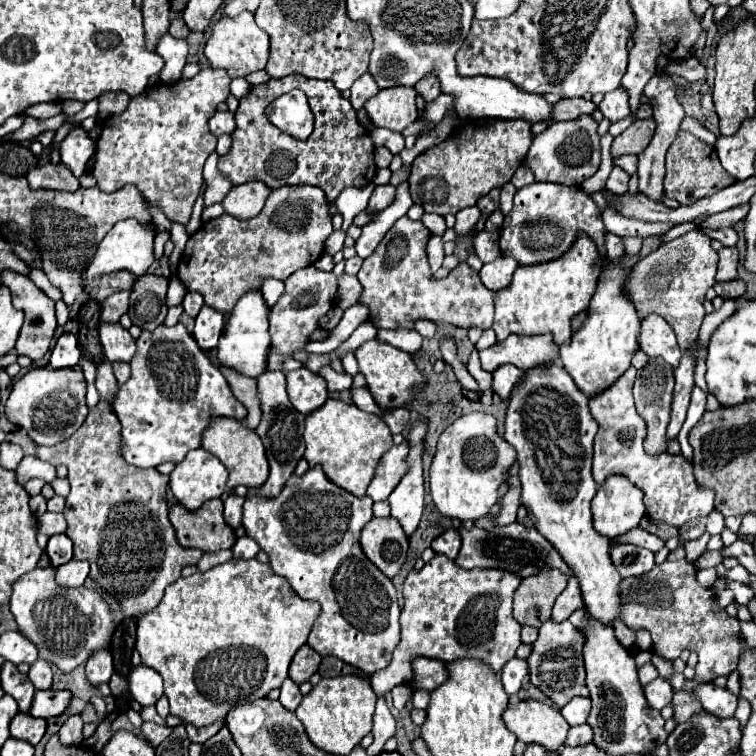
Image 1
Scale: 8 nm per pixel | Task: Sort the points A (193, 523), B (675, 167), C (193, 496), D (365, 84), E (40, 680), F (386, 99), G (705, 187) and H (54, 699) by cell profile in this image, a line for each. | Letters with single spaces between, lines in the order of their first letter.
A
B G
C
D
E
F
H

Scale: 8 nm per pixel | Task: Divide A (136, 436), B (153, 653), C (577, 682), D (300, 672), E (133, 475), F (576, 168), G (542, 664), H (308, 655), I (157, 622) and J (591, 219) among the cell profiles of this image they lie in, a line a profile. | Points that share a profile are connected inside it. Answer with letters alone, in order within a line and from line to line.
A
B I
C G
D H
E
F
J

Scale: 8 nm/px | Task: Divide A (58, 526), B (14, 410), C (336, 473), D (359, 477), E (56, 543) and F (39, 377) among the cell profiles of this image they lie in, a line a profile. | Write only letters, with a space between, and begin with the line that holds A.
A
B F
C D
E

